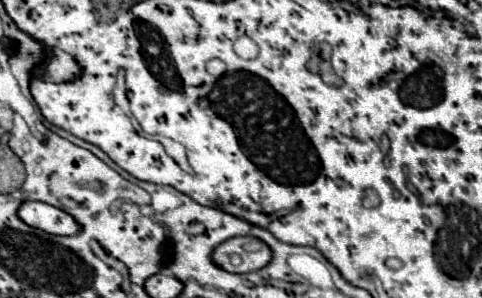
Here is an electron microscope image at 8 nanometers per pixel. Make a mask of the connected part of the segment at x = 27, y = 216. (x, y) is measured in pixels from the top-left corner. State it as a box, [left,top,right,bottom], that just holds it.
[18,200,80,236]

